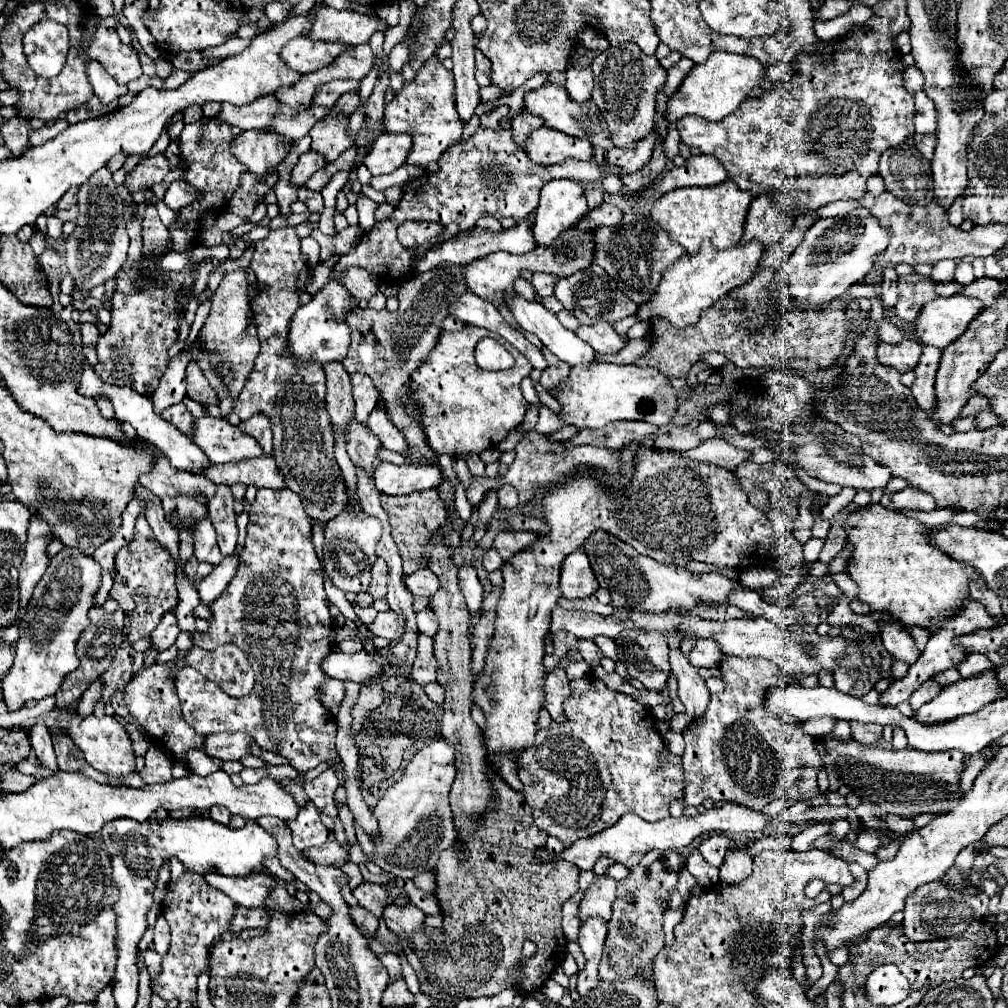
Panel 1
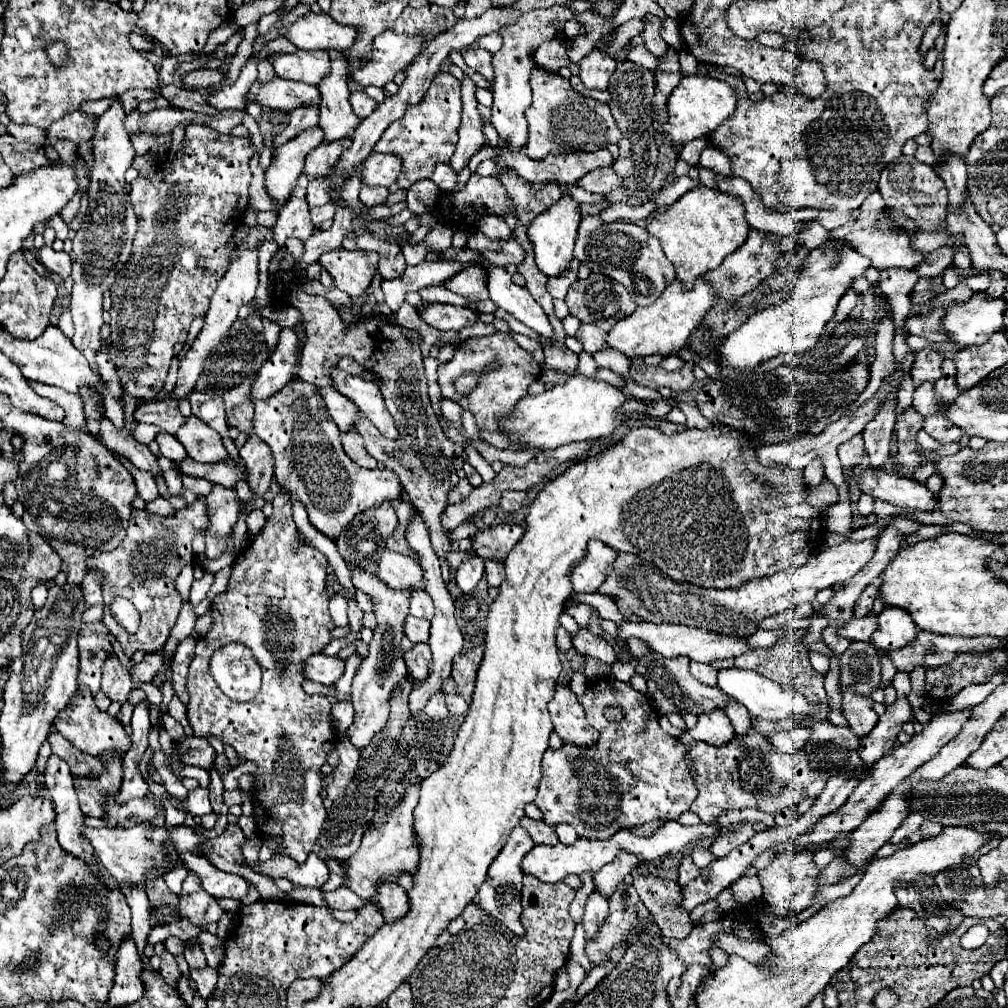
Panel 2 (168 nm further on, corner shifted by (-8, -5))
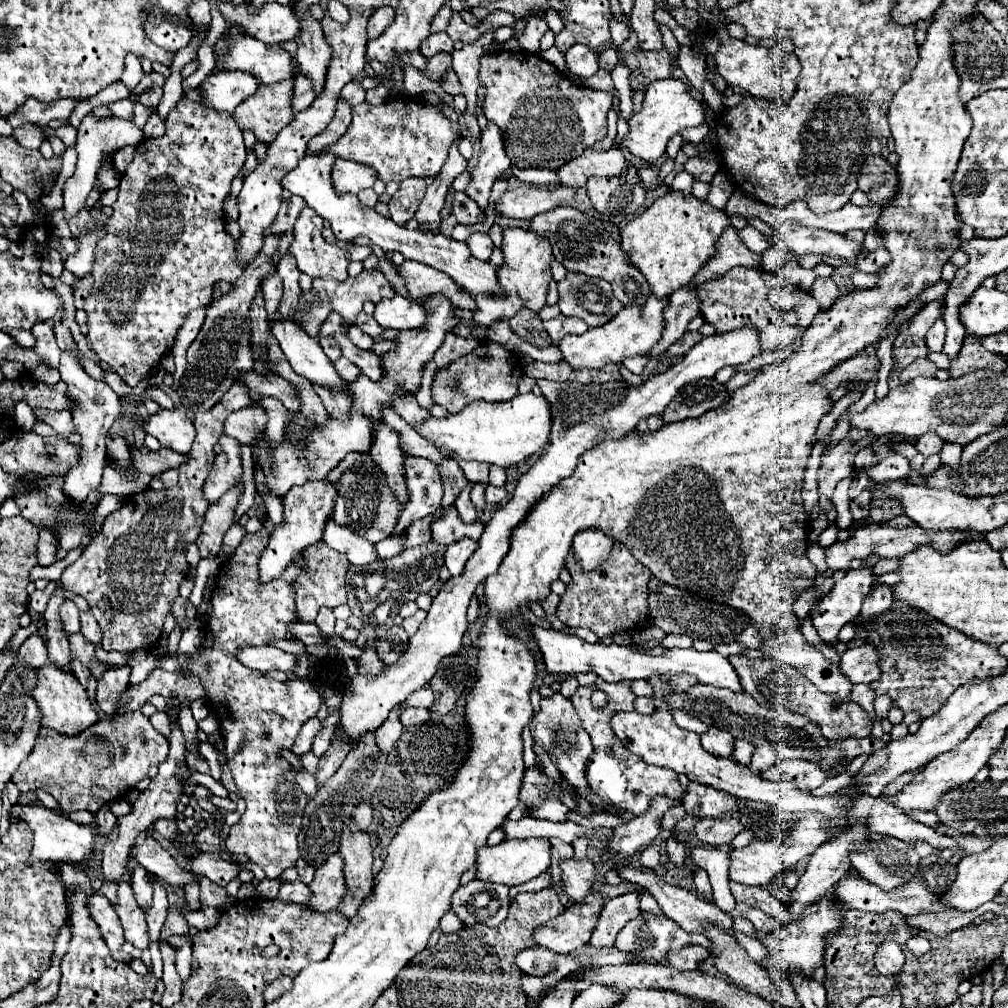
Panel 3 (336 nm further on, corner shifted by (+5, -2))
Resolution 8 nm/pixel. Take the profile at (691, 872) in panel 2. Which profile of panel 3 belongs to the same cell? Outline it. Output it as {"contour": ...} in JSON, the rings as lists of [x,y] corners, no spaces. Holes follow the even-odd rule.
{"contour":[[[668,839],[668,843],[666,843],[666,853],[668,853],[668,859],[670,859],[670,863],[672,863],[674,867],[684,865],[686,853],[684,853],[684,847],[682,847],[676,839]]]}

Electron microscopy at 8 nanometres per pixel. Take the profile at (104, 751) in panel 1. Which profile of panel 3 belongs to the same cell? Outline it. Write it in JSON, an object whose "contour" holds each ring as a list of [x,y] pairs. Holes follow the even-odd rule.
{"contour":[[[46,663],[42,669],[38,669],[38,687],[34,689],[34,699],[42,707],[42,725],[56,729],[62,735],[82,733],[100,719],[88,699],[86,689],[78,683],[78,679],[72,673],[62,671],[52,663]]]}

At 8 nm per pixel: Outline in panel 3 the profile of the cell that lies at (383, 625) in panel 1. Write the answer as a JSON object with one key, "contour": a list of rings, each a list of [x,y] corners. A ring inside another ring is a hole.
{"contour":[[[418,609],[412,617],[408,617],[408,619],[404,619],[404,623],[402,623],[402,627],[404,627],[404,631],[408,633],[408,635],[414,635],[416,631],[418,631],[418,627],[420,627],[420,623],[422,623],[422,619],[426,617],[426,611],[422,611],[422,609]]]}

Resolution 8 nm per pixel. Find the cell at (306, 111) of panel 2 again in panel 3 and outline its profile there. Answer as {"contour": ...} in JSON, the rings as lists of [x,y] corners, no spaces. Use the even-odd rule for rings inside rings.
{"contour":[[[298,73],[294,79],[294,93],[292,93],[294,113],[308,109],[312,101],[314,101],[314,91],[310,91],[310,83],[306,83],[306,77]]]}

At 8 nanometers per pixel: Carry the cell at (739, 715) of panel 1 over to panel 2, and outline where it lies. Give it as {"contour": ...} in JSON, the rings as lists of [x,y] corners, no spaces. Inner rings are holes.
{"contour":[[[751,728],[751,734],[741,738],[735,736],[725,746],[711,746],[697,742],[689,750],[693,768],[697,770],[697,790],[699,796],[691,804],[691,810],[699,814],[703,824],[715,824],[723,810],[757,808],[765,814],[775,816],[783,808],[797,806],[803,800],[817,798],[829,778],[827,772],[813,768],[803,752],[797,754],[777,754],[769,740]]]}

